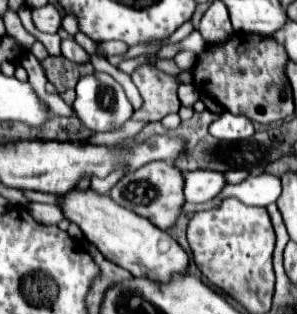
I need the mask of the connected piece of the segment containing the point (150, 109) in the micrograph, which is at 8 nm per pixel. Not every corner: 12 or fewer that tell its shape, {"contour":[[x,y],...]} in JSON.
{"contour":[[154,66],[132,80],[144,98],[132,120],[156,122],[178,112],[180,82]]}

